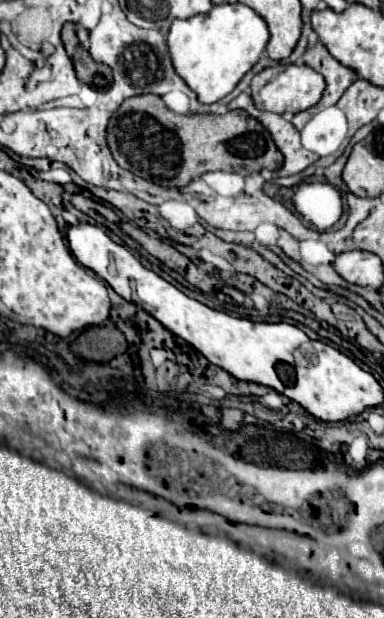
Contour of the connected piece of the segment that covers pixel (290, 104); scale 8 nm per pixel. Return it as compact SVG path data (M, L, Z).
M277 64L277 66L261 70L251 80L251 98L255 102L255 108L265 112L277 112L277 114L283 114L283 112L297 114L315 106L321 100L323 90L325 90L325 80L321 78L321 74L317 74L313 68L305 64L299 64L299 66Z

